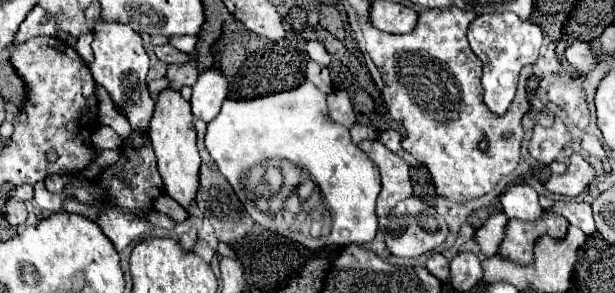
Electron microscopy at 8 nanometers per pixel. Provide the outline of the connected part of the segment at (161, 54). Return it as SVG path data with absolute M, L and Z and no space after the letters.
M159 45L159 47L155 47L155 55L163 61L163 63L185 63L185 61L189 61L191 57L187 55L187 53L181 53L179 49L175 49L175 47L171 47L171 45Z

